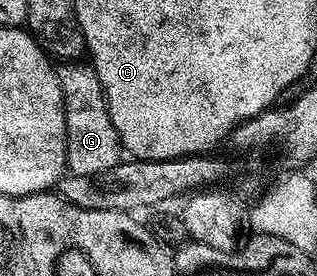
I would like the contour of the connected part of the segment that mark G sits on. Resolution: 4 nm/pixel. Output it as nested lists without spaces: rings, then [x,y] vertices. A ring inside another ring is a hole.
[[[67,60],[58,67],[61,96],[65,108],[67,133],[67,170],[73,174],[89,176],[113,168],[124,157],[123,144],[113,128],[105,92],[97,72],[83,60]]]

